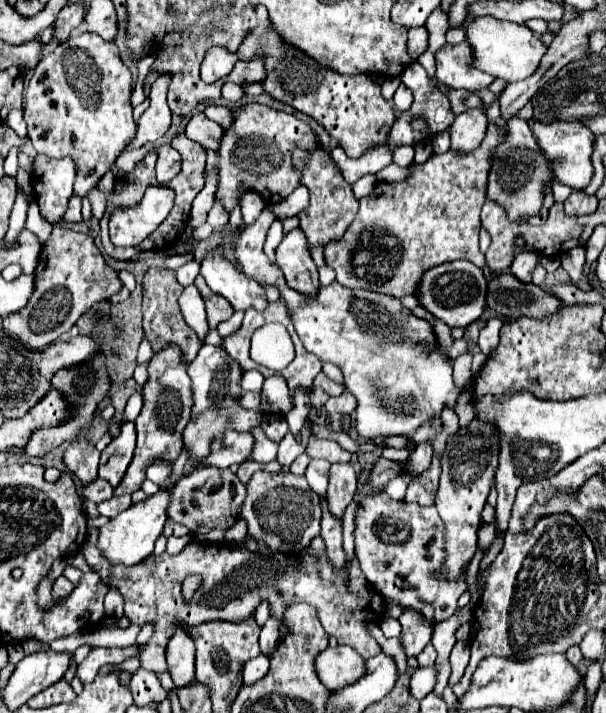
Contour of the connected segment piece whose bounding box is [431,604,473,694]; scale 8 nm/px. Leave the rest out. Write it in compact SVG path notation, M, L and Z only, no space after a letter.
M465 606L461 610L457 610L457 614L453 614L451 620L439 622L435 624L435 632L433 632L433 640L431 644L437 650L437 684L435 684L435 694L443 694L449 674L451 674L451 666L449 666L449 652L455 644L455 630L463 624L469 622L473 618L473 606Z

